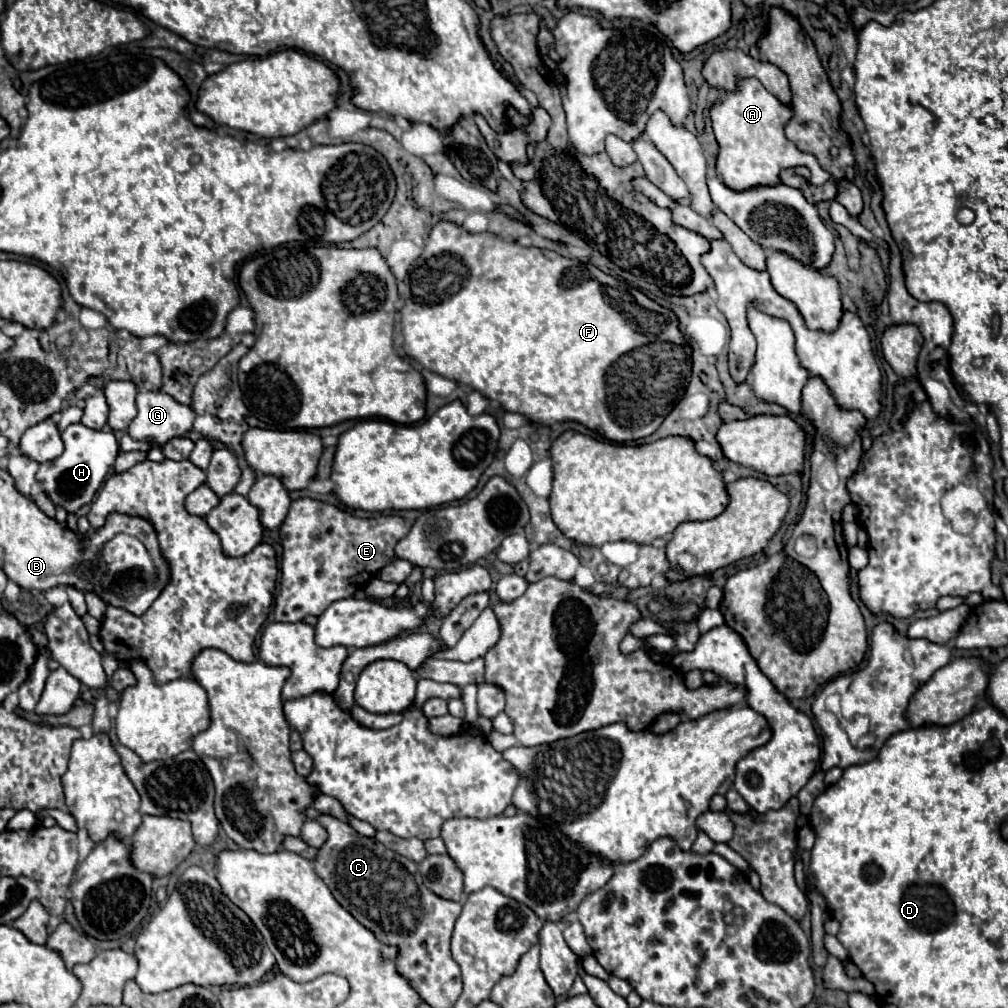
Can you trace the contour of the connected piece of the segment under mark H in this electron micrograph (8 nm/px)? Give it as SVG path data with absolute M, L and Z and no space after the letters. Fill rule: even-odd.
M81 422L65 428L61 438L65 444L65 452L59 458L39 466L37 482L55 504L61 504L67 512L77 512L81 506L89 504L95 498L97 490L109 476L109 470L113 468L113 462L119 454L119 442L113 432L91 430Z

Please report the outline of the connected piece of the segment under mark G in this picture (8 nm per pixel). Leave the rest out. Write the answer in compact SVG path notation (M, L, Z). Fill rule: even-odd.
M143 390L137 394L137 416L127 428L127 434L135 440L153 440L155 446L163 446L175 436L183 436L191 430L195 412L175 402L165 392Z

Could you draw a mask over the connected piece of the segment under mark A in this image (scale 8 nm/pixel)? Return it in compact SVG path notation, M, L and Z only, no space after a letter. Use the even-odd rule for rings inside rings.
M739 78L735 90L723 90L719 104L711 106L709 112L715 140L719 144L717 154L717 174L723 184L735 192L743 192L757 186L777 186L781 184L781 170L805 166L809 168L809 184L821 186L829 180L829 174L817 164L813 154L801 152L787 136L785 126L793 118L793 110L779 102L757 78Z

